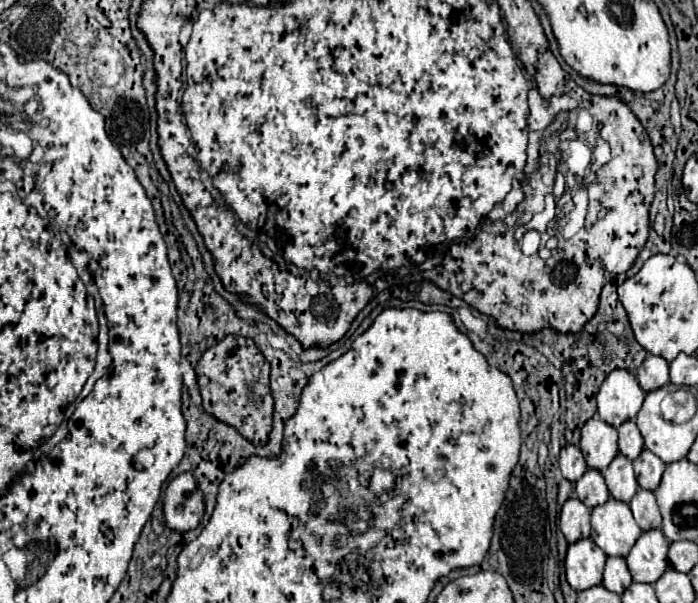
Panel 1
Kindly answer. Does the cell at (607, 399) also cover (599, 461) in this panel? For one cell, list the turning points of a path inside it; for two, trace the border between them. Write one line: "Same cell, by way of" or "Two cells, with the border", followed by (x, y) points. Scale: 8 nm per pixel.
Two cells, with the border (597, 415), (602, 421), (605, 421), (606, 423), (608, 423), (608, 425), (611, 425), (613, 428), (616, 428), (618, 430)

